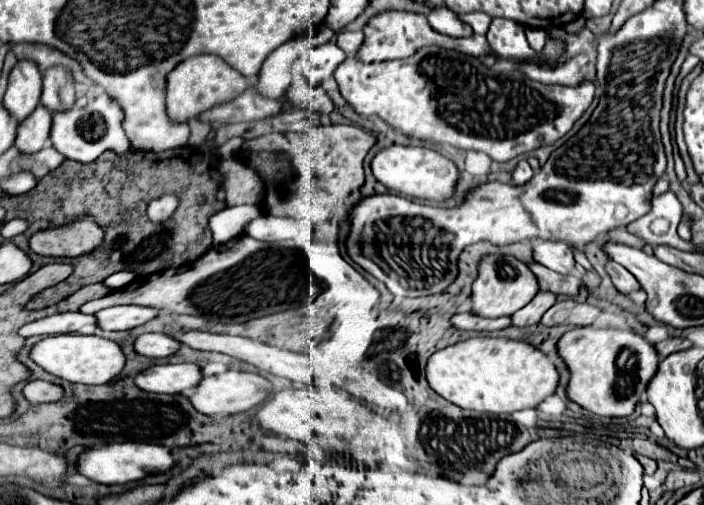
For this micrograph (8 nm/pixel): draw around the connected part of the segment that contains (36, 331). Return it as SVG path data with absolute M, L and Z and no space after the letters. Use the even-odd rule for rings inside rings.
M80 311L76 313L60 313L60 315L50 315L38 321L32 321L20 329L20 335L24 337L34 337L34 335L62 335L62 333L78 333L84 325L88 323L88 317L92 317L92 323L96 327L96 317L94 315L84 315Z

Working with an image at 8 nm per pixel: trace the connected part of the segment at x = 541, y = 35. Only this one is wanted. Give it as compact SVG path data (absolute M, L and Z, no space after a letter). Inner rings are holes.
M526 27L525 35L531 48L543 48L547 39L547 34L543 29Z

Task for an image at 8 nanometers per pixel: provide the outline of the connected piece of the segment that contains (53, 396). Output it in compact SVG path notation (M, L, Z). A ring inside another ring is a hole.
M36 379L36 381L26 383L24 395L32 405L36 405L36 403L52 403L52 401L60 401L60 397L64 397L64 389L62 389L62 385Z

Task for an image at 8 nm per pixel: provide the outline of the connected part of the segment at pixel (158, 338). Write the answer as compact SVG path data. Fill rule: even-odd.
M144 333L134 343L134 349L146 357L168 357L176 353L180 347L182 343L166 333Z

